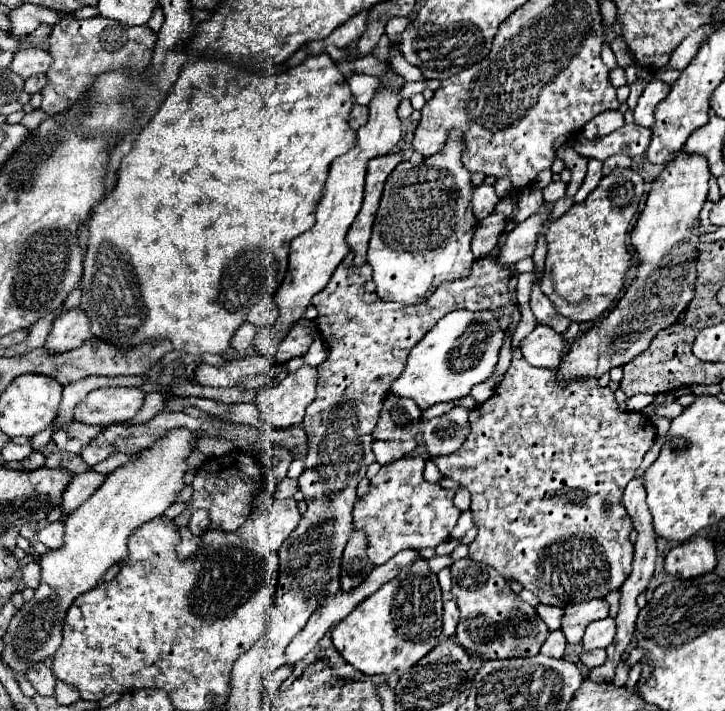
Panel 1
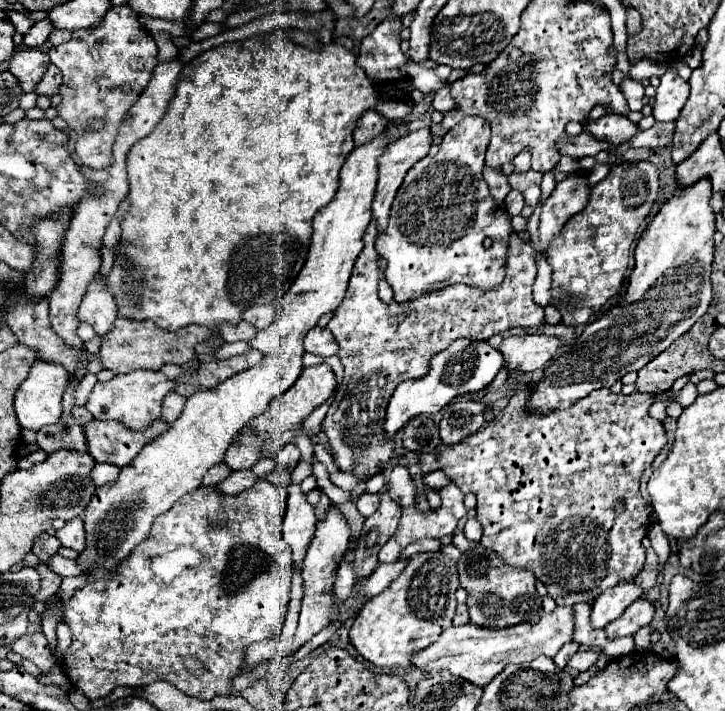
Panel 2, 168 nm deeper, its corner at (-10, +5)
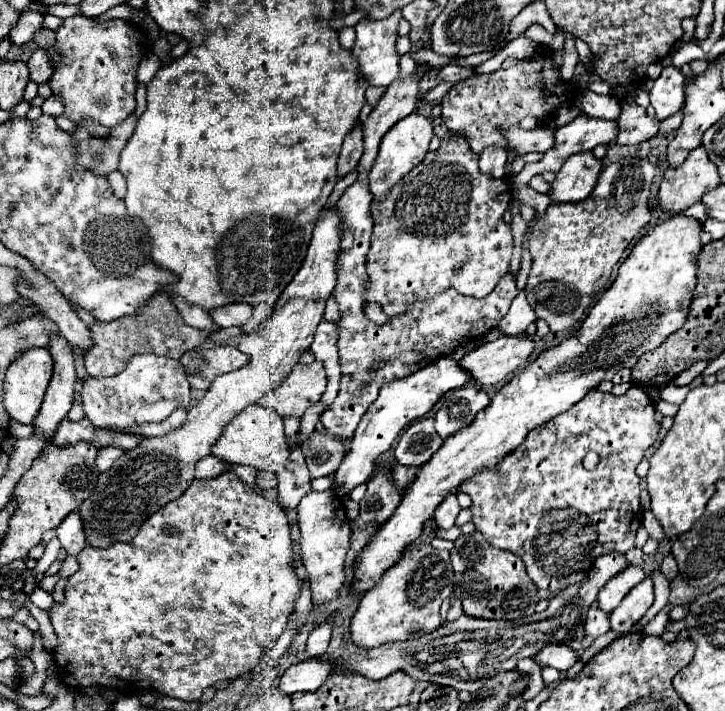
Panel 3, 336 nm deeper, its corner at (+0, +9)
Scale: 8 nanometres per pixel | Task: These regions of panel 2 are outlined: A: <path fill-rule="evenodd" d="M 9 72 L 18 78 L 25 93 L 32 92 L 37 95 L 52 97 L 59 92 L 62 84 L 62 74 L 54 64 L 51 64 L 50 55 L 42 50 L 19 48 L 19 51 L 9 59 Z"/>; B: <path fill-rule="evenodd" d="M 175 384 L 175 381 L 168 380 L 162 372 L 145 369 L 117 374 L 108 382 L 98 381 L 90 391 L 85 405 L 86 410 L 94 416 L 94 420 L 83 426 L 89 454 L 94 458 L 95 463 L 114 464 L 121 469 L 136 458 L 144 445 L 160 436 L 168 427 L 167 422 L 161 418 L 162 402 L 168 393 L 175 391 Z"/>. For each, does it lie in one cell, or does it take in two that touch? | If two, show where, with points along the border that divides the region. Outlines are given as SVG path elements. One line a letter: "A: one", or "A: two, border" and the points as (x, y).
A: two, border (50, 64), (47, 66), (34, 90)
B: two, border (160, 417), (154, 419), (143, 429), (128, 427), (115, 419), (94, 419)

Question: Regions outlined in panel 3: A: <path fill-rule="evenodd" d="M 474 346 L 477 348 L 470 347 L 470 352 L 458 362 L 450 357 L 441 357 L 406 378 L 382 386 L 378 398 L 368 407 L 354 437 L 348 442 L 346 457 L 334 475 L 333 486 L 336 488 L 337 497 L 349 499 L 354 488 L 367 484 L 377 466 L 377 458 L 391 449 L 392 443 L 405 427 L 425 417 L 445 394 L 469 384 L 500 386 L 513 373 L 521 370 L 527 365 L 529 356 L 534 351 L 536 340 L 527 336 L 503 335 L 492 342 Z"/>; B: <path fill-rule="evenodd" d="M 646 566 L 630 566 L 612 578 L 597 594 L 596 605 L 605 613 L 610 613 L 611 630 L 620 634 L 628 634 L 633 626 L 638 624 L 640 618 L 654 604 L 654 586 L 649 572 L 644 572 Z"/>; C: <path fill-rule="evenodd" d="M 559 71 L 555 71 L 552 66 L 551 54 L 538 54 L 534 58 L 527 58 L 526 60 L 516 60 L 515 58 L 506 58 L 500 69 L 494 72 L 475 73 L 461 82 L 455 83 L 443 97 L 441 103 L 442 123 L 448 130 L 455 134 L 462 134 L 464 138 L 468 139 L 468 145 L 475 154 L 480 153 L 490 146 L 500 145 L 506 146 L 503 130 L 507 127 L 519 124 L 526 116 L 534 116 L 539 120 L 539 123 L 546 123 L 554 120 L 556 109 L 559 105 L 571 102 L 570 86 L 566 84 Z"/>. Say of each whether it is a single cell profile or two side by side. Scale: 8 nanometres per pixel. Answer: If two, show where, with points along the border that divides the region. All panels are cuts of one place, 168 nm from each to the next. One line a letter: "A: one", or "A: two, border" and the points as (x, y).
A: two, border (457, 362), (461, 368), (468, 372), (474, 383)
B: two, border (648, 575), (628, 593), (610, 613)
C: one

